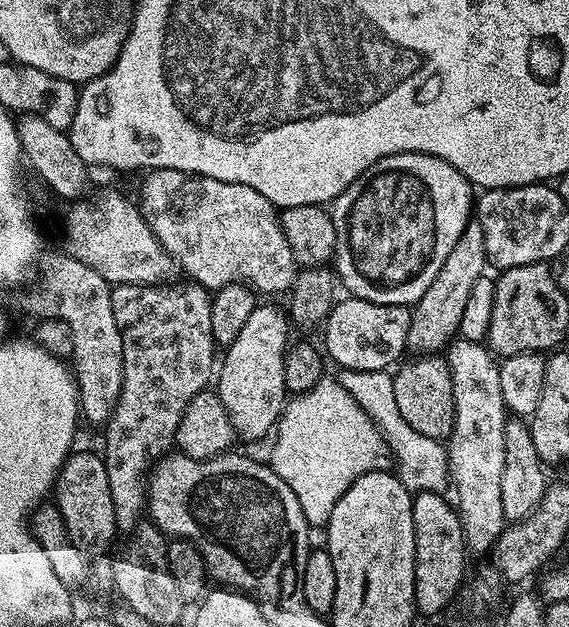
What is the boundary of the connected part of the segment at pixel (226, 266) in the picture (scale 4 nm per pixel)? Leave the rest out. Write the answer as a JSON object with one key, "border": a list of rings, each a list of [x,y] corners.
{"border":[[[151,169],[142,181],[142,217],[154,233],[163,250],[187,273],[191,282],[217,291],[232,282],[245,283],[259,294],[282,293],[294,284],[296,264],[283,224],[278,223],[275,206],[260,191],[240,183],[228,183],[211,177],[199,177],[175,169]]]}

